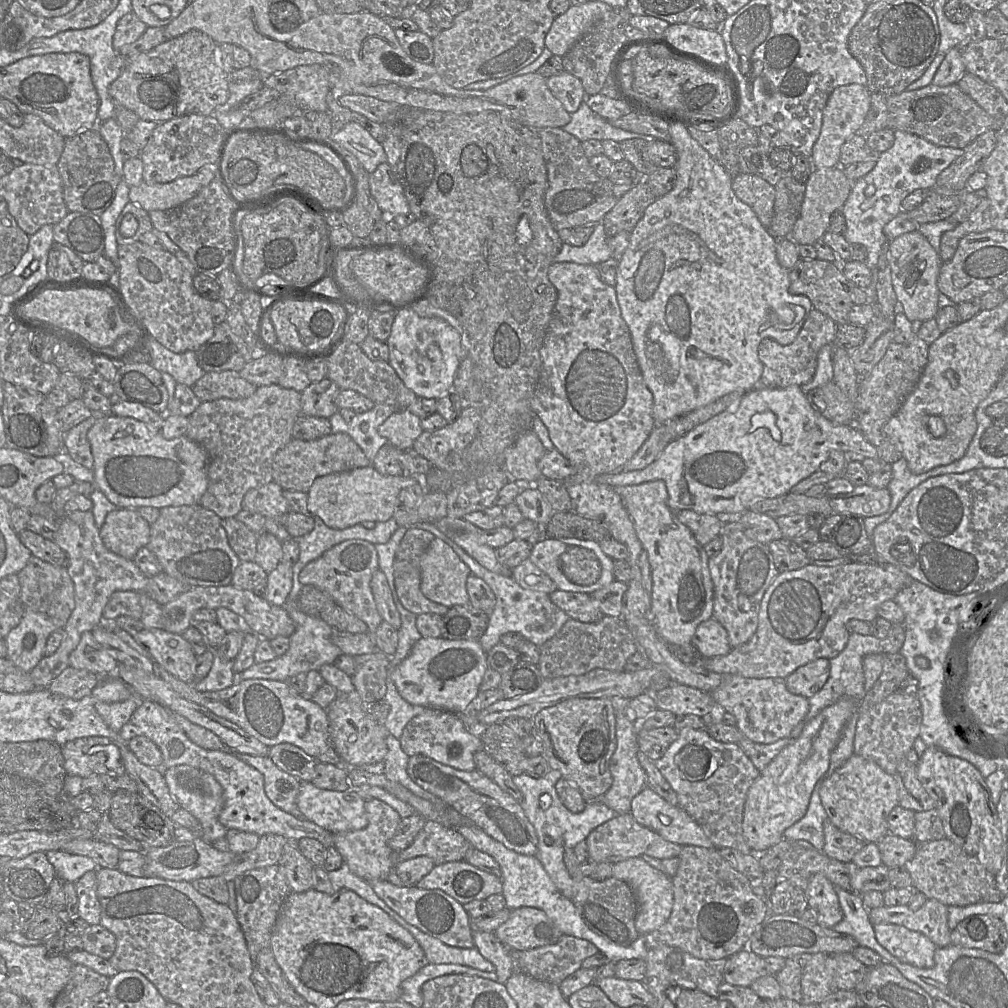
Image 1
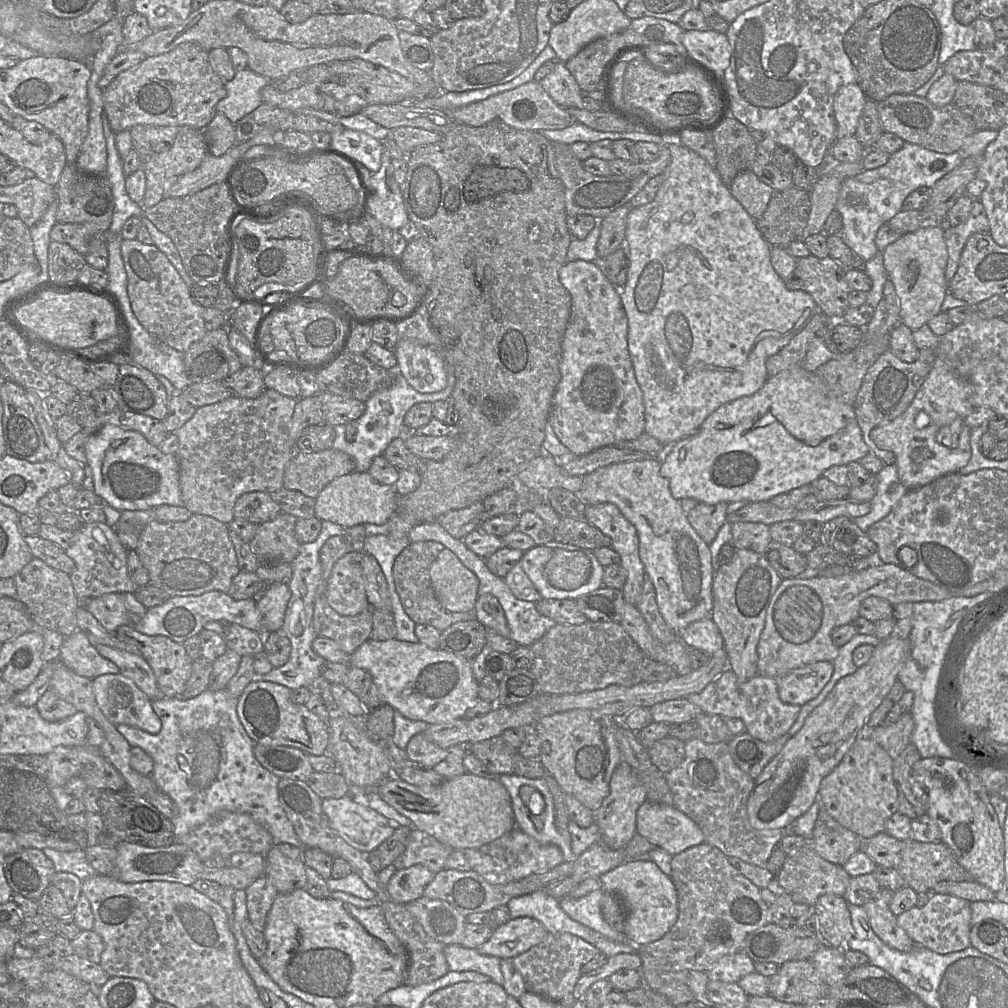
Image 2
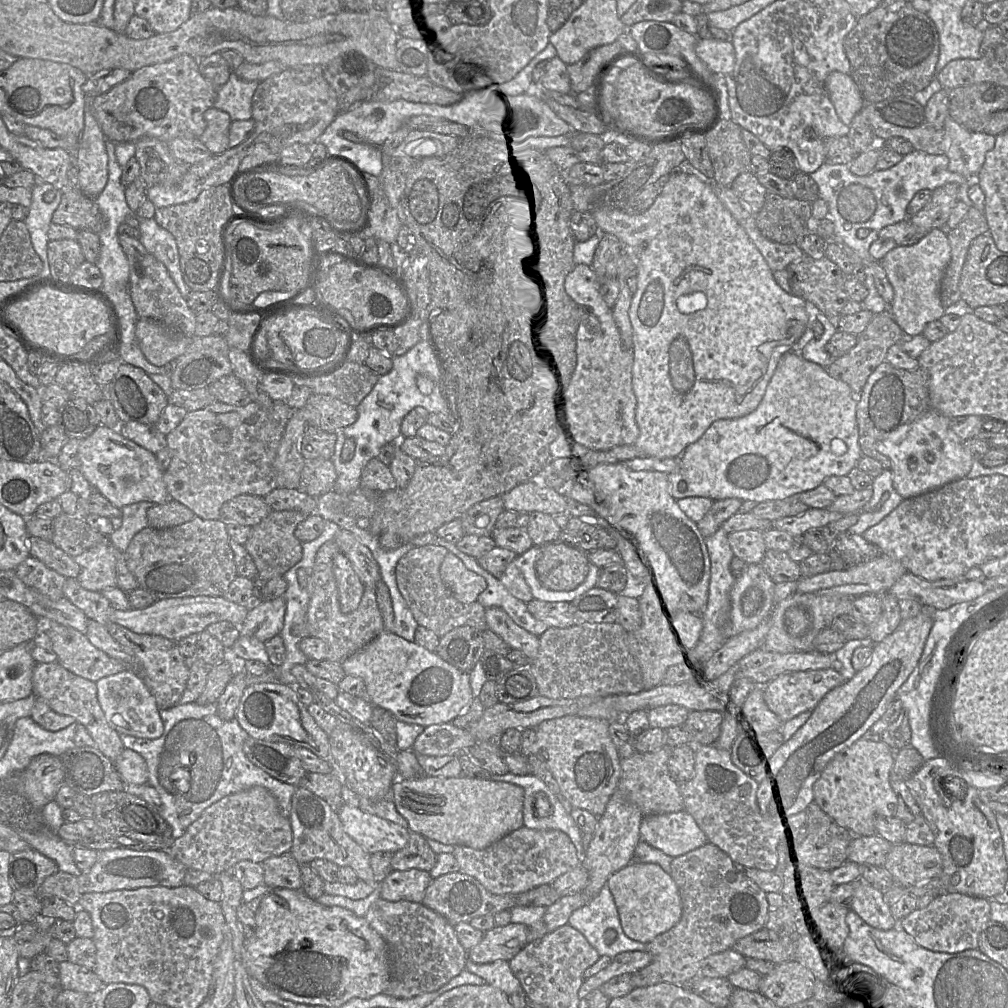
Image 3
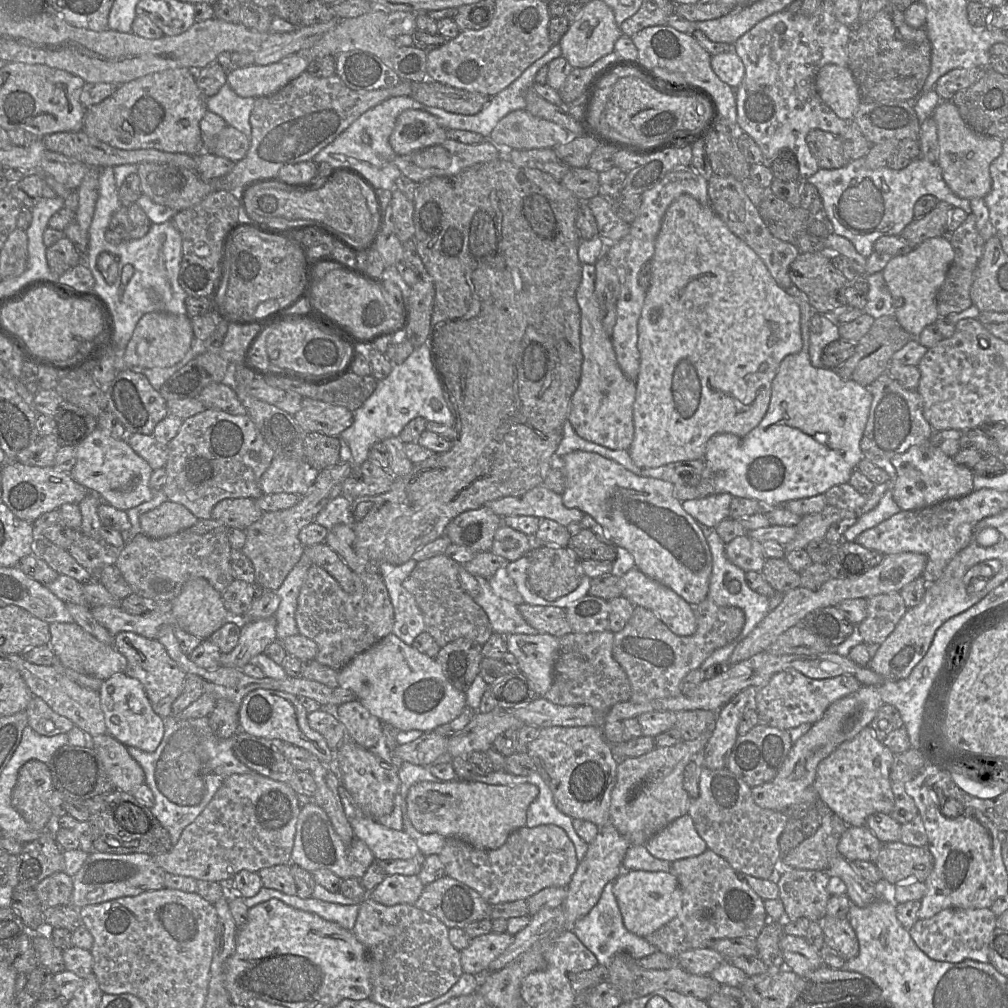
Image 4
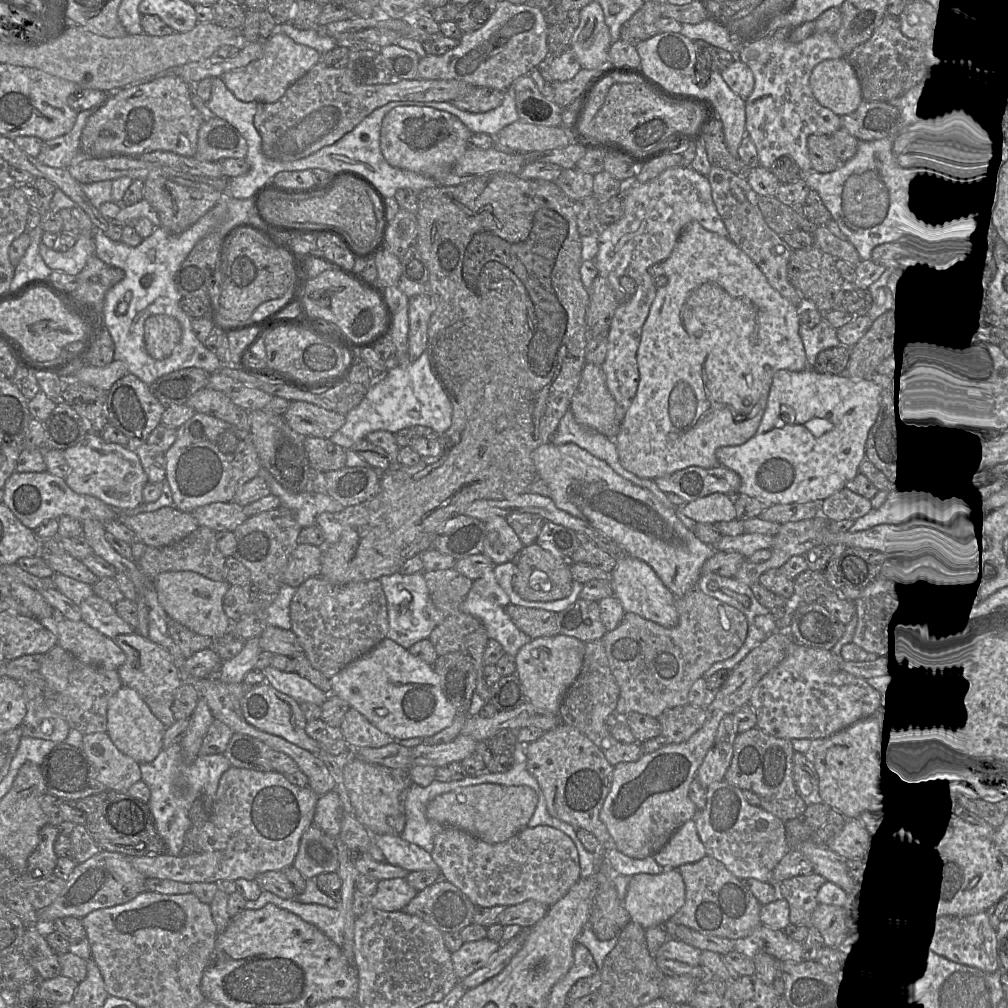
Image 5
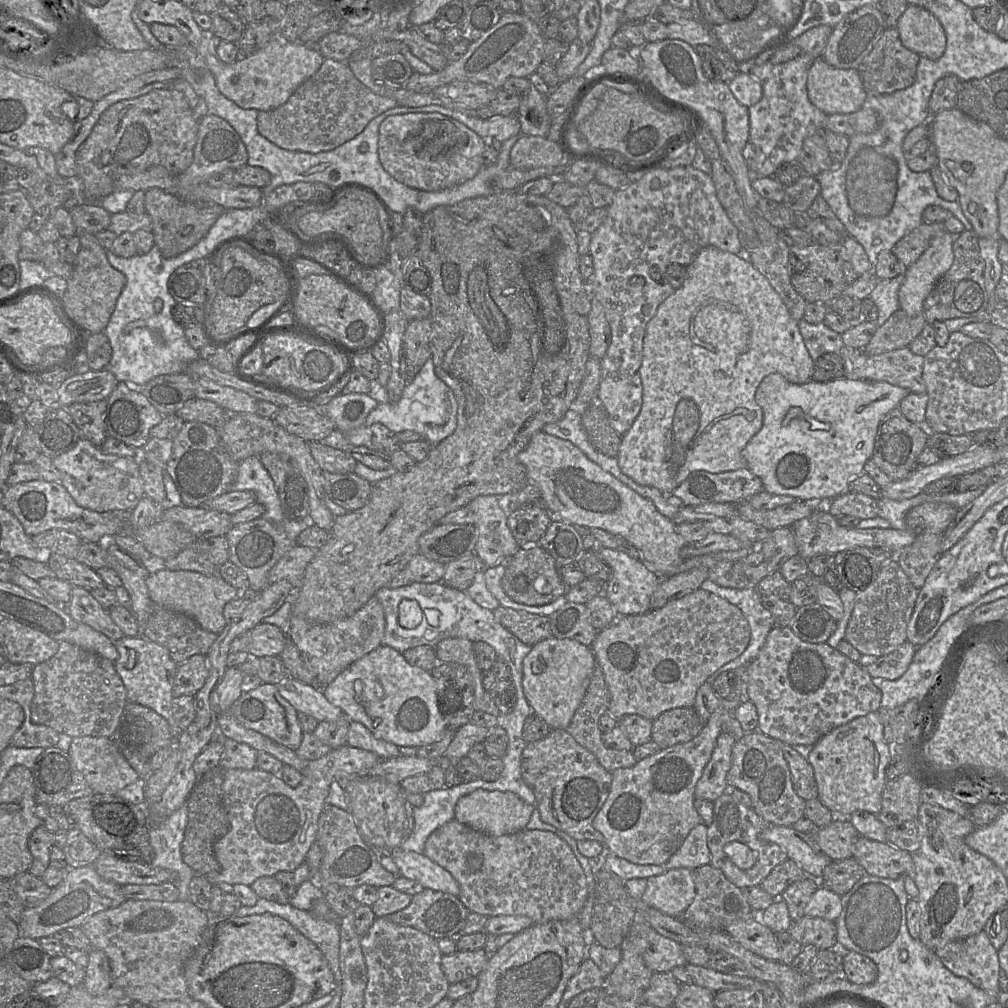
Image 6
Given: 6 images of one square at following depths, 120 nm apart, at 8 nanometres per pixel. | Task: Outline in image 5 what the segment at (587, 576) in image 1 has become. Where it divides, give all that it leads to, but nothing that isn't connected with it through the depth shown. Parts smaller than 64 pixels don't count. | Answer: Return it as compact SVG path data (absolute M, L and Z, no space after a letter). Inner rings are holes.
M537 541L524 546L512 562L517 566L512 579L512 585L515 592L523 599L533 602L550 602L563 599L571 593L574 580L571 573L571 562L555 556Z

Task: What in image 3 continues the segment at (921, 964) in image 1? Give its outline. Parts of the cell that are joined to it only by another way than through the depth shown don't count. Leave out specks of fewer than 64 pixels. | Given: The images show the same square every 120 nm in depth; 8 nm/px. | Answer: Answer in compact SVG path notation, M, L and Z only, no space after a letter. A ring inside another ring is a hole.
M862 877L852 882L854 886L852 911L874 928L890 930L899 927L899 921L892 915L890 906L885 902L881 890Z

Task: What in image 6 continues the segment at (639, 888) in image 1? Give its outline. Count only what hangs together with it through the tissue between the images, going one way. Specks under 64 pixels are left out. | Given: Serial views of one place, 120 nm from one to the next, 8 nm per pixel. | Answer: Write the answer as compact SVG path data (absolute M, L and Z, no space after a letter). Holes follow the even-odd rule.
M674 868L666 870L661 875L649 877L646 890L640 900L669 916L681 917L693 902L694 897L695 883L692 870L688 868Z

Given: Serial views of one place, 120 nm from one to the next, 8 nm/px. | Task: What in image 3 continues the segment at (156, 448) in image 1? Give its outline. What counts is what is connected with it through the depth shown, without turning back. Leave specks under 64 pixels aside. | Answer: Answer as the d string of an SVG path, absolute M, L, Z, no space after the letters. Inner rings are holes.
M100 425L78 448L79 470L93 487L116 508L137 502L164 504L171 496L164 483L164 472L157 462L156 455L124 438L118 429Z

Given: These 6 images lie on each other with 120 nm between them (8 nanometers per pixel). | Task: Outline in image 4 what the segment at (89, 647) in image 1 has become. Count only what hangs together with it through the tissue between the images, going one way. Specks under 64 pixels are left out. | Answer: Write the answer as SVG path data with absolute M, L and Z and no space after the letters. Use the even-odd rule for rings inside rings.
M53 622L49 625L49 646L60 663L76 672L91 675L103 681L118 673L124 673L127 660L114 645L107 645L87 633L75 622Z

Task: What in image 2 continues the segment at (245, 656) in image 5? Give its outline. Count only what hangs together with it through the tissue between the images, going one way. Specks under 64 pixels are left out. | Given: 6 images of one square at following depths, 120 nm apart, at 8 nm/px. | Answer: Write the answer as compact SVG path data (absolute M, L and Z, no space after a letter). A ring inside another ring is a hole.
M270 583L263 597L255 601L262 615L263 633L280 632L290 597L287 584Z

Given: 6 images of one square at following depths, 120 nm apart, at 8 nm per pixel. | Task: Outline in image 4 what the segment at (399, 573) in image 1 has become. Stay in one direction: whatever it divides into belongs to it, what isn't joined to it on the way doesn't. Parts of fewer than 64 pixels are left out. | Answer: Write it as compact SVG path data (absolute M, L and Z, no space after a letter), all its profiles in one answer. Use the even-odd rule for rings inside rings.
M439 554L417 562L403 586L410 592L420 608L425 632L429 633L440 647L457 640L467 638L483 646L493 633L486 612L467 594L459 580L461 564Z

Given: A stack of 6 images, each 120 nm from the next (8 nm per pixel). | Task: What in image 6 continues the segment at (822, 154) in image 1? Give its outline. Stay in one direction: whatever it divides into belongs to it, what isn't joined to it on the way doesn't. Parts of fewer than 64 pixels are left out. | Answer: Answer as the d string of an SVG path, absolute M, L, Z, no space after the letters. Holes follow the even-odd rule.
M822 57L810 66L806 87L811 103L826 115L858 111L867 97L857 69L832 67Z

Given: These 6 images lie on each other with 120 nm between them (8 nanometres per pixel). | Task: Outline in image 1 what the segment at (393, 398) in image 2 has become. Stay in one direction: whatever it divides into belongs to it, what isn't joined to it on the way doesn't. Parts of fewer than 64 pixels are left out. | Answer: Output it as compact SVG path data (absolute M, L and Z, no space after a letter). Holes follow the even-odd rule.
M375 404L369 411L355 414L350 422L346 422L337 411L329 417L331 432L349 434L372 463L379 449L388 443L385 437L379 435L378 427L396 411L393 406Z

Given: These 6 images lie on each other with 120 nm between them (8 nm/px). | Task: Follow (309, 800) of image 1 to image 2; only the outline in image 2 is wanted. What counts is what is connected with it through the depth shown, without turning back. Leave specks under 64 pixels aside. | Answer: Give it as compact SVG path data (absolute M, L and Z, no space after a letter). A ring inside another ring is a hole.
M349 795L322 799L330 827L353 848L369 854L395 831L394 824L377 811L363 806Z

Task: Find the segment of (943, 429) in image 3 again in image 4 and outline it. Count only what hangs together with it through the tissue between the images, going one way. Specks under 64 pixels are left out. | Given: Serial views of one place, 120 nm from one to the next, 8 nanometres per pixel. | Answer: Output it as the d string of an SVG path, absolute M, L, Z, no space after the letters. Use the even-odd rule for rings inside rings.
M930 441L911 446L906 452L891 458L896 478L891 489L894 501L904 511L919 510L938 502L970 494L973 488L973 469L958 465Z

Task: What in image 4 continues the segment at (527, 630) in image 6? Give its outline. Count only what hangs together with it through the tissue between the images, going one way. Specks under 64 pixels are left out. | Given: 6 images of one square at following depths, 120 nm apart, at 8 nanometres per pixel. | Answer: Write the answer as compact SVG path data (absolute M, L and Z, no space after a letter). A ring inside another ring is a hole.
M522 603L517 606L524 620L540 634L562 637L572 632L565 609Z

